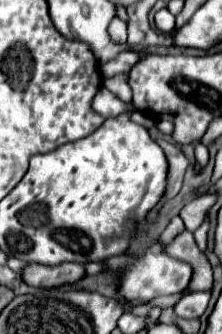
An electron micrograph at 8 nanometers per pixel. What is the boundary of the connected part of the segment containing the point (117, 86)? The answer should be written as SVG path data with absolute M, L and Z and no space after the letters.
M121 73L121 75L115 75L115 77L107 79L105 87L107 87L111 93L115 93L121 101L131 103L131 87L129 87L129 83L127 83L127 75Z

